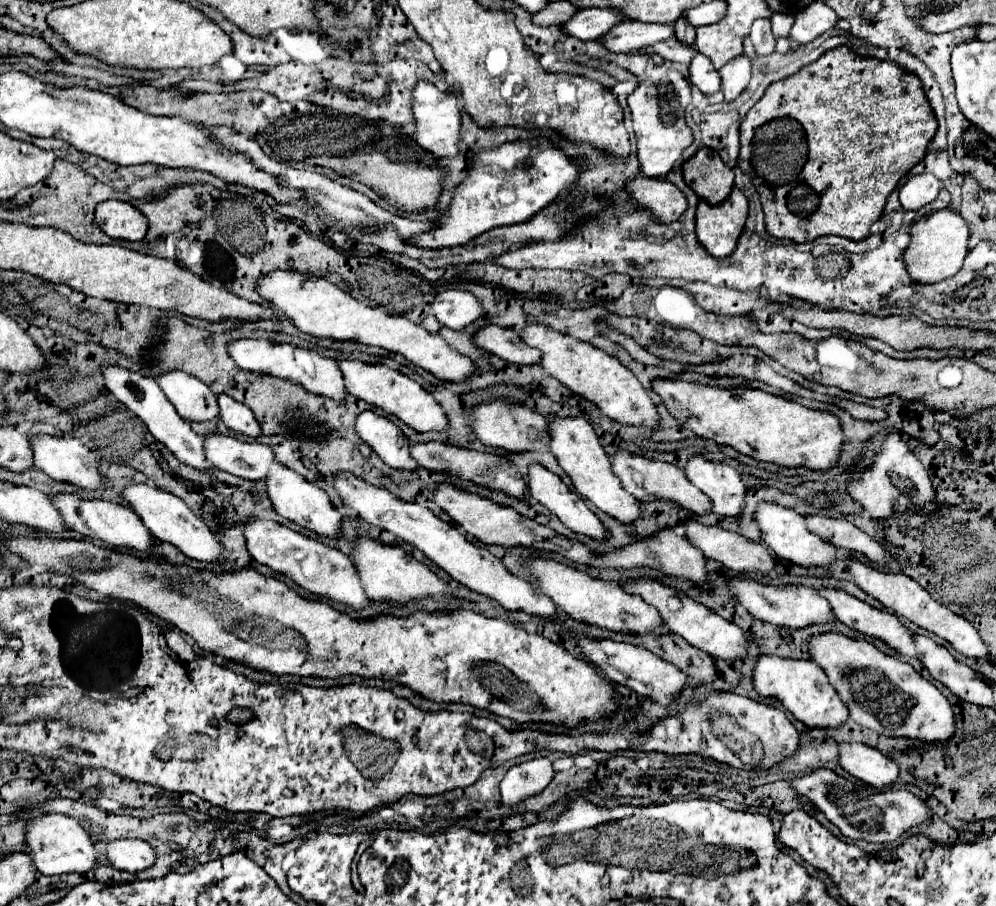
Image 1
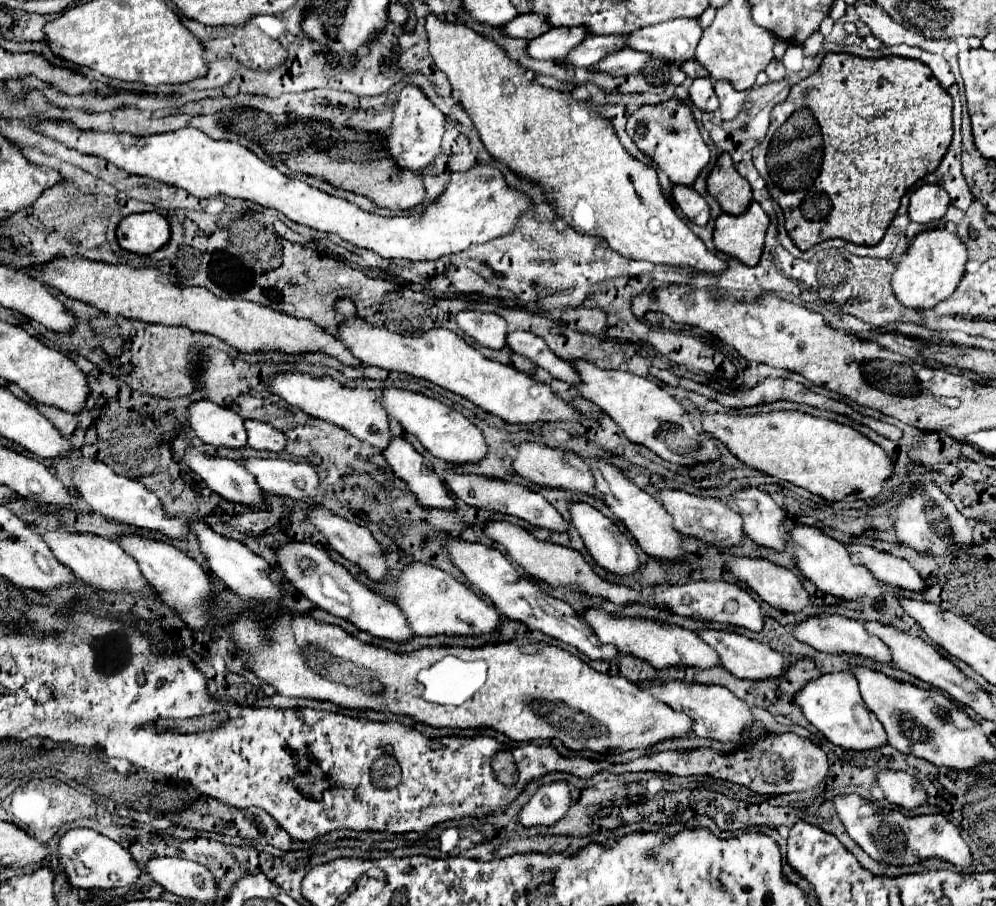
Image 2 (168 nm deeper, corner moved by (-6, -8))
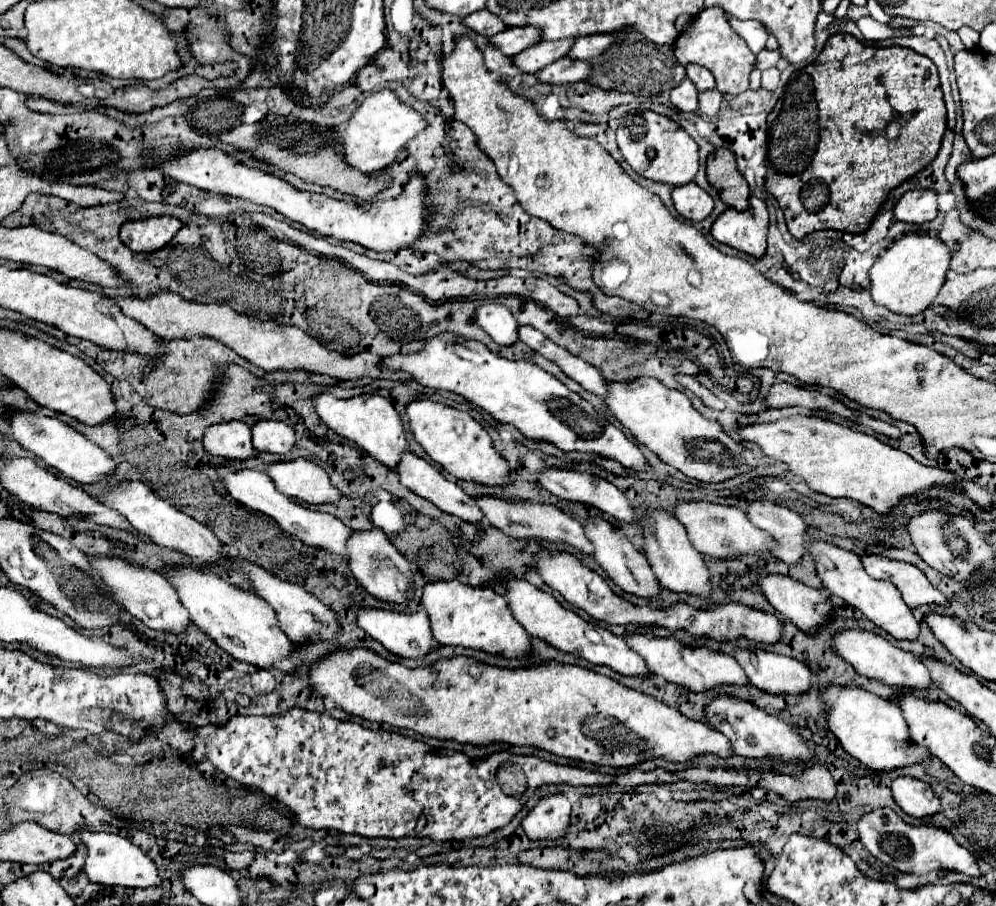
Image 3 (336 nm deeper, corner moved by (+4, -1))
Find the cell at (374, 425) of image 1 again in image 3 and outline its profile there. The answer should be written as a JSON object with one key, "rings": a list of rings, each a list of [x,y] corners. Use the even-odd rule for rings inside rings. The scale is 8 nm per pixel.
{"rings":[[[406,451],[400,465],[398,465],[398,477],[402,481],[402,485],[406,485],[408,489],[412,489],[414,493],[418,493],[420,497],[424,499],[430,499],[438,509],[454,515],[454,517],[460,517],[468,523],[480,523],[484,519],[484,513],[480,511],[480,507],[476,505],[476,499],[472,495],[468,495],[458,483],[454,481],[448,481],[434,465],[430,465],[428,461],[416,457],[414,453]]]}

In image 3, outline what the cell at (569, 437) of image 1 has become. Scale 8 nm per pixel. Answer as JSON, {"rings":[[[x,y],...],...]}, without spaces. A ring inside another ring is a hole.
{"rings":[[[650,511],[650,517],[642,517],[638,523],[644,529],[644,553],[660,585],[664,585],[664,589],[672,593],[690,593],[706,599],[712,591],[706,559],[690,543],[684,525],[666,511]]]}

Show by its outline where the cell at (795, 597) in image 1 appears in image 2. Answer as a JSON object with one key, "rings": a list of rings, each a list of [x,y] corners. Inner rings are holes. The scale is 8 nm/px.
{"rings":[[[816,614],[806,618],[800,624],[792,626],[792,634],[796,640],[810,644],[812,648],[820,650],[820,652],[830,652],[830,654],[860,654],[860,656],[870,656],[874,660],[880,662],[890,662],[890,650],[884,646],[882,640],[878,640],[876,636],[870,636],[864,626],[858,620],[850,620],[846,616],[838,616],[838,614]]]}

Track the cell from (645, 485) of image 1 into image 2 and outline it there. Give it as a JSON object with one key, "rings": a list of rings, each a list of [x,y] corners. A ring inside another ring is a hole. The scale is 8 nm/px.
{"rings":[[[664,490],[664,492],[658,492],[654,498],[670,512],[674,520],[674,528],[684,536],[694,536],[712,546],[734,546],[744,538],[742,518],[718,498],[704,498],[682,490]]]}

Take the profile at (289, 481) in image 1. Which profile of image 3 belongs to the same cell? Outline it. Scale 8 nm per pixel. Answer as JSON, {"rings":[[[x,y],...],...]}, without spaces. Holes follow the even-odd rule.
{"rings":[[[382,529],[372,531],[356,531],[348,541],[350,559],[348,565],[352,569],[352,575],[356,581],[378,601],[386,603],[408,603],[410,601],[410,589],[412,589],[412,569],[408,559],[398,553],[398,549],[390,543],[390,539],[384,535]]]}

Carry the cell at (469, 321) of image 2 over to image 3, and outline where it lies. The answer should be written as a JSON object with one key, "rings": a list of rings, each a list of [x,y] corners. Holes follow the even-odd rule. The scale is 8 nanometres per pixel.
{"rings":[[[498,303],[482,305],[476,311],[476,323],[498,343],[510,347],[518,341],[518,321],[512,317],[510,309]]]}

